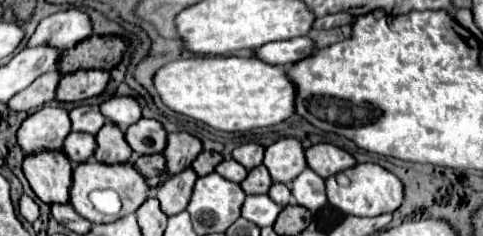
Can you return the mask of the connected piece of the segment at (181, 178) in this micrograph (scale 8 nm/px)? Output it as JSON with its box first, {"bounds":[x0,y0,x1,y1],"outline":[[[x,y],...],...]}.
{"bounds":[156,169,198,215],"outline":[[[184,169],[174,177],[168,177],[162,185],[158,185],[156,199],[160,201],[160,207],[166,215],[176,215],[186,209],[196,177],[198,175],[194,173],[194,169]]]}

